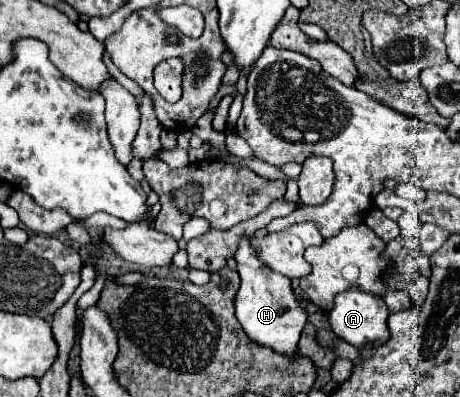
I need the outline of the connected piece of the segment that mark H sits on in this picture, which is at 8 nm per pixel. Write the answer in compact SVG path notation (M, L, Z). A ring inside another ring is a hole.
M249 235L241 237L233 259L237 261L237 273L241 275L241 287L235 297L237 321L241 323L249 339L253 339L255 343L263 347L271 347L273 351L283 353L283 355L295 355L299 335L309 315L305 307L297 301L291 287L291 279L269 271L269 267L257 257L257 251L253 249Z

